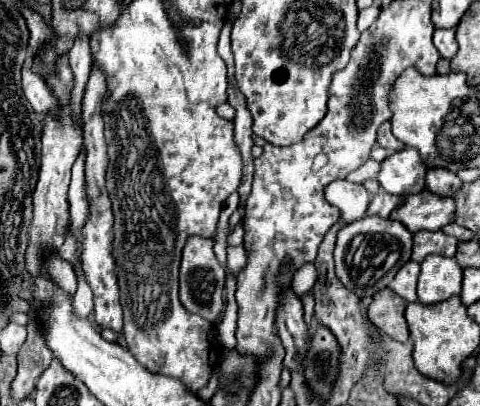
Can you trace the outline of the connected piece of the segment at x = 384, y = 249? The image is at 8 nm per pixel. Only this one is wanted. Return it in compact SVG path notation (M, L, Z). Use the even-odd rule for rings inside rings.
M365 217L345 225L337 235L335 245L335 269L343 285L359 295L361 299L371 299L377 291L385 289L399 267L411 259L413 235L399 223L391 219ZM383 267L383 269L381 269Z

